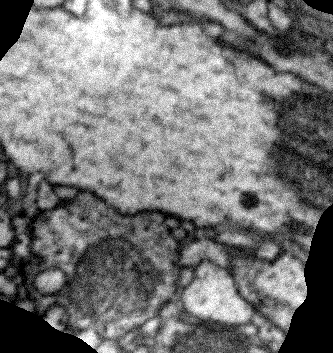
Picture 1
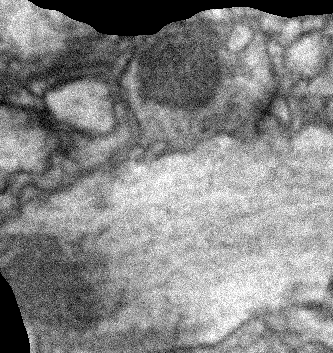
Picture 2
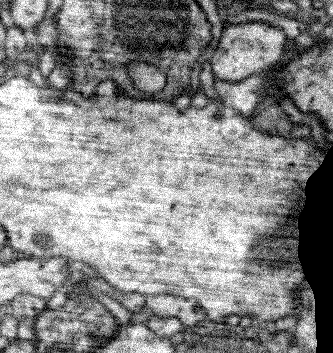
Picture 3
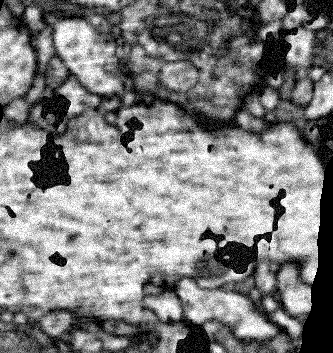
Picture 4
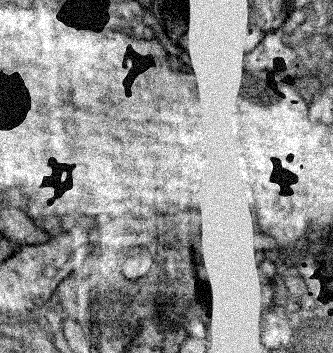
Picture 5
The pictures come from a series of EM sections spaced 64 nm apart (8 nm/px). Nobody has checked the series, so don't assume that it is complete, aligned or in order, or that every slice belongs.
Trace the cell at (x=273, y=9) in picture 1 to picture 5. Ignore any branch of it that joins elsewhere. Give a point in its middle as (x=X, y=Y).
(x=131, y=10)

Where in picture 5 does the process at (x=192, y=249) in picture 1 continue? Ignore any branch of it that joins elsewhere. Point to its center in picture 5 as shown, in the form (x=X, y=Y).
(x=15, y=223)

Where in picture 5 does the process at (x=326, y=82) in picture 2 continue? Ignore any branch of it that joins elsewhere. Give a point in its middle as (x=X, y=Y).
(x=294, y=281)

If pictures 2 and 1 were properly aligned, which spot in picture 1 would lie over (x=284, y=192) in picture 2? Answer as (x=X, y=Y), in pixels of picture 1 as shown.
(x=82, y=122)

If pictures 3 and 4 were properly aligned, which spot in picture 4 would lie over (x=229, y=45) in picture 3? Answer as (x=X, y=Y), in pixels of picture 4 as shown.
(x=107, y=55)

